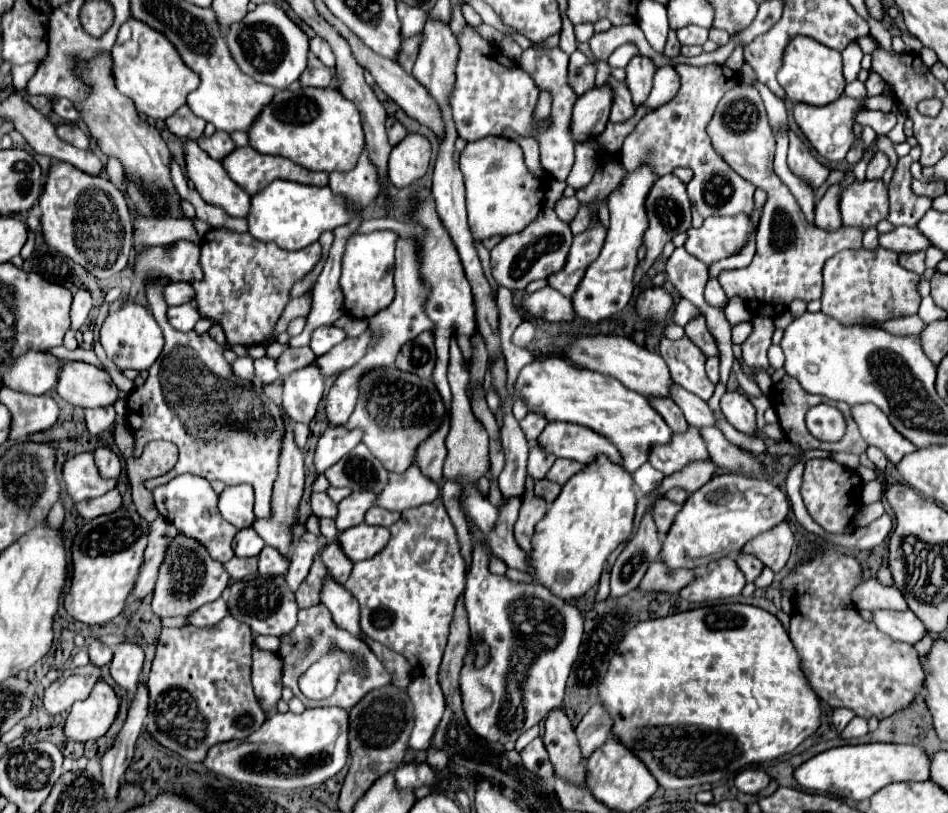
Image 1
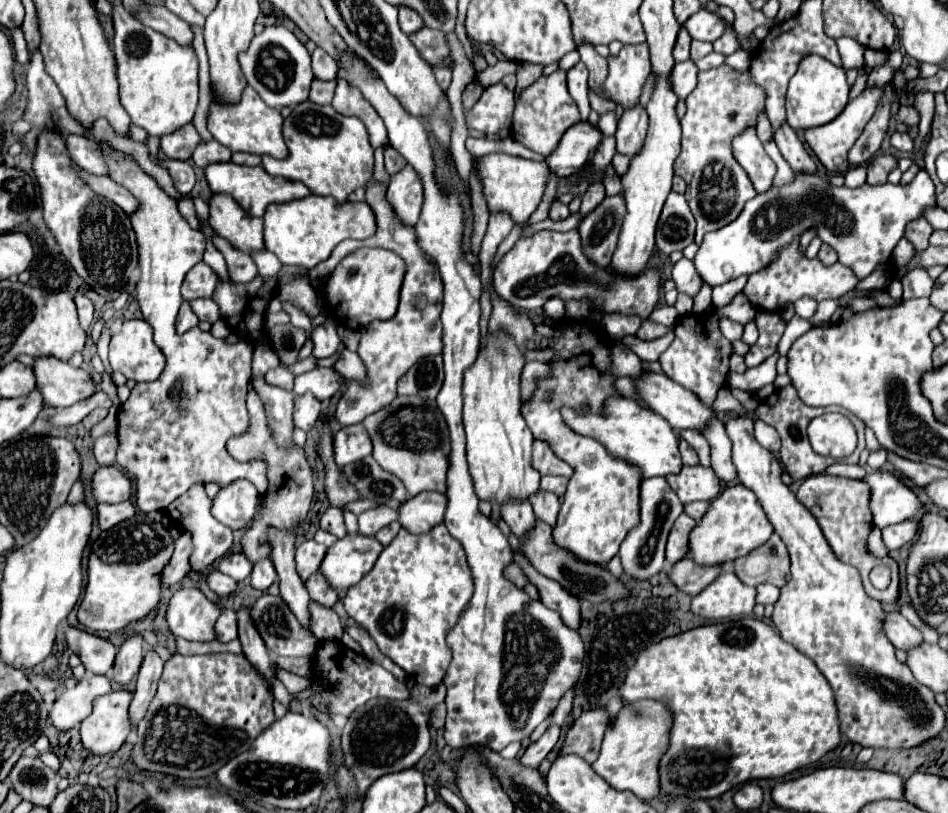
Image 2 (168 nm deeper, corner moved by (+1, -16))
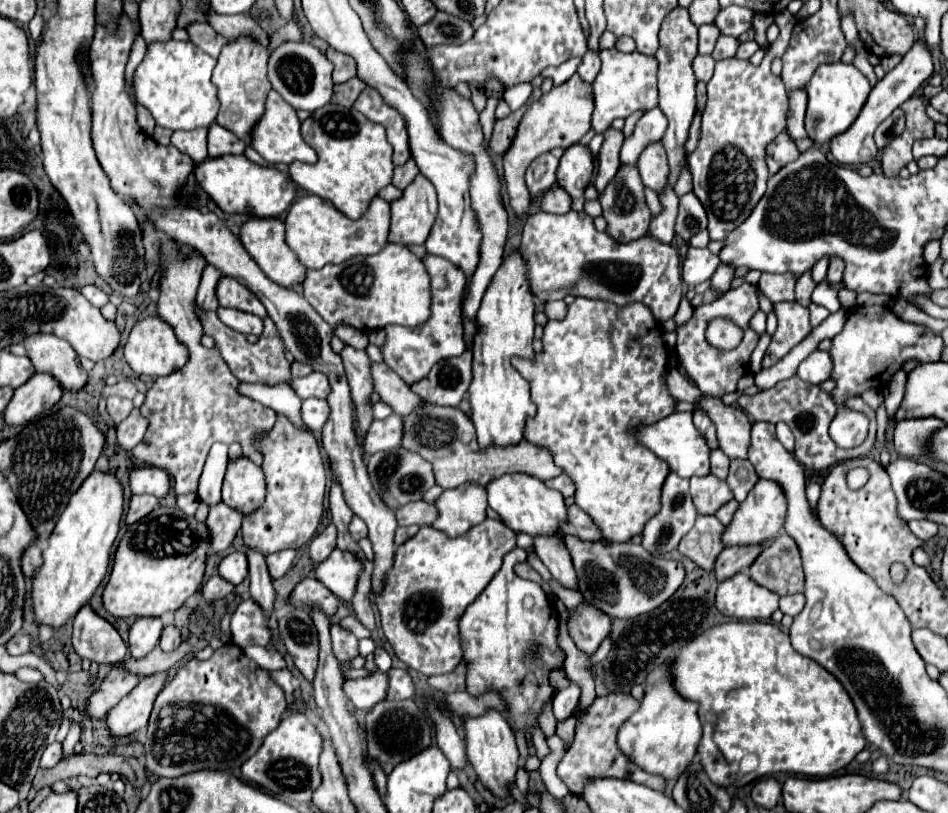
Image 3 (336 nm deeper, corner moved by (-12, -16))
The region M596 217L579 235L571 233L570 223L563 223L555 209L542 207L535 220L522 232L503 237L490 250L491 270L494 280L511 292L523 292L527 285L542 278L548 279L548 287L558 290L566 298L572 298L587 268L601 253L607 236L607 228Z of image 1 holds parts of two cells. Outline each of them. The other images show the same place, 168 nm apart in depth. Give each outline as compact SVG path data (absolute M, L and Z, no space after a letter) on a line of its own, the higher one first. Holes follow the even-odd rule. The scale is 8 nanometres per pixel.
M542 207L535 220L523 228L522 232L503 237L497 246L490 250L494 280L501 287L515 293L525 291L527 285L535 280L549 279L549 276L560 272L567 263L573 238L570 223L563 223L563 220L556 216L555 209Z
M596 217L579 235L574 235L563 269L548 279L548 287L558 290L566 298L572 298L587 268L601 253L607 236L607 228Z

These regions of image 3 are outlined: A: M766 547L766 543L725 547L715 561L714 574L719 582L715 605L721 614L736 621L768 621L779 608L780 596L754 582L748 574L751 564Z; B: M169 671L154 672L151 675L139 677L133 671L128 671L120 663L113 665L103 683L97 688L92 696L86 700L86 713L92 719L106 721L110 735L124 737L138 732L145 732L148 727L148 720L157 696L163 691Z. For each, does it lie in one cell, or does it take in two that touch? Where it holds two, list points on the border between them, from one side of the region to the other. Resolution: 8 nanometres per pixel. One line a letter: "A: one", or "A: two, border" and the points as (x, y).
A: two, border (747, 571), (738, 571), (719, 582)
B: two, border (140, 677), (139, 681), (110, 709), (105, 715), (105, 719)

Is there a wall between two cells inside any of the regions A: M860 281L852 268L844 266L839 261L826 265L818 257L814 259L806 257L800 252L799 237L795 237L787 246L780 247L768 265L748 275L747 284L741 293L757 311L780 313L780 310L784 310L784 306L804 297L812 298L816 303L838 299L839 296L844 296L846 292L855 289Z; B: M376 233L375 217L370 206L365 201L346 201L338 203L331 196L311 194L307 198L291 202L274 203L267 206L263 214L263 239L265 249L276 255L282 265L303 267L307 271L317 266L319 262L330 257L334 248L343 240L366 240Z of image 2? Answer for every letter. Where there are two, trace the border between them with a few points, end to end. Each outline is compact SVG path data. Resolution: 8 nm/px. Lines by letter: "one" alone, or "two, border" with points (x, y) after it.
A: one
B: one

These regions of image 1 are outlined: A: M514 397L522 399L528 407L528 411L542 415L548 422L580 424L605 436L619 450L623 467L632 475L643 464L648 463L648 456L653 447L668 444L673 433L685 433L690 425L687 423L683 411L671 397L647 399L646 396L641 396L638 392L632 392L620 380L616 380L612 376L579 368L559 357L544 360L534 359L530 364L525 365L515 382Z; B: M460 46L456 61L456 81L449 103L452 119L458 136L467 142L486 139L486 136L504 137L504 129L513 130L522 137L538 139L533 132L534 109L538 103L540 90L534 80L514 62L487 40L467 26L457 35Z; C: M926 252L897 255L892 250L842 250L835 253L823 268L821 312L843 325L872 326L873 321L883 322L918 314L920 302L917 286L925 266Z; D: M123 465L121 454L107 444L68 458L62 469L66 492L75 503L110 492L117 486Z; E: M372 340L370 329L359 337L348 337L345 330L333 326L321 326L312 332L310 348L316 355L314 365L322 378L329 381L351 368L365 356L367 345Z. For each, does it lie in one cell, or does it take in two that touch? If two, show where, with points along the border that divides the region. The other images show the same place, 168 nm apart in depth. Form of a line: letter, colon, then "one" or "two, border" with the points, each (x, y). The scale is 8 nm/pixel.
A: two, border (649, 399), (650, 405), (674, 432)
B: one
C: two, border (898, 255), (897, 261), (901, 265), (908, 271), (912, 271), (921, 277)
D: two, border (92, 452), (94, 463), (102, 475), (112, 478), (114, 476), (119, 477)
E: two, border (348, 337), (332, 347), (316, 357)

